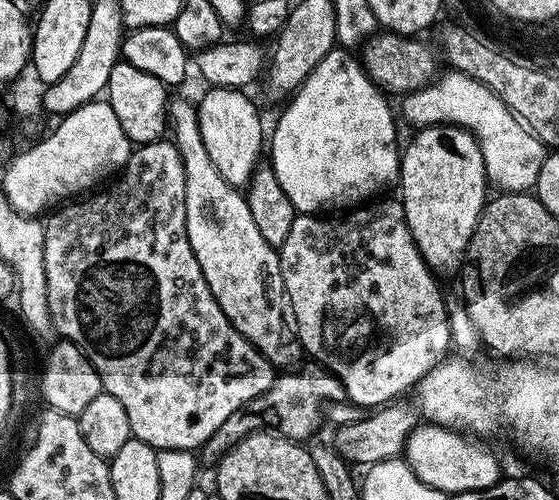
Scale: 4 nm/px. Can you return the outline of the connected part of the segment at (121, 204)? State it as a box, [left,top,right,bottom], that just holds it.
[44,59,274,451]

